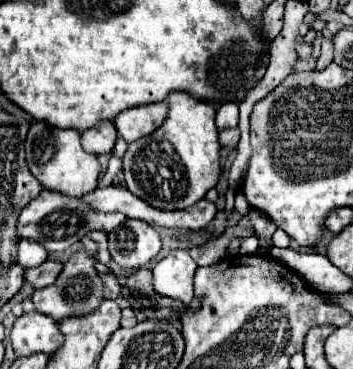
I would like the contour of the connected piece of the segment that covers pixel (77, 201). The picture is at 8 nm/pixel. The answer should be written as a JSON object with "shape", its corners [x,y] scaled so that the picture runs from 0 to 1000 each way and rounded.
{"shape":[[[116,515],[116,526],[105,537],[93,537],[65,564],[65,575],[48,596],[48,629],[54,629],[59,645],[82,645],[82,650],[99,650],[99,656],[122,661],[139,683],[178,683],[195,667],[229,656],[229,645],[246,640],[252,629],[263,629],[263,623],[314,629],[320,618],[348,607],[348,596],[354,596],[348,580],[337,580],[337,575],[303,580],[303,575],[263,569],[229,537],[201,537],[201,531],[173,526],[173,520]]]}

